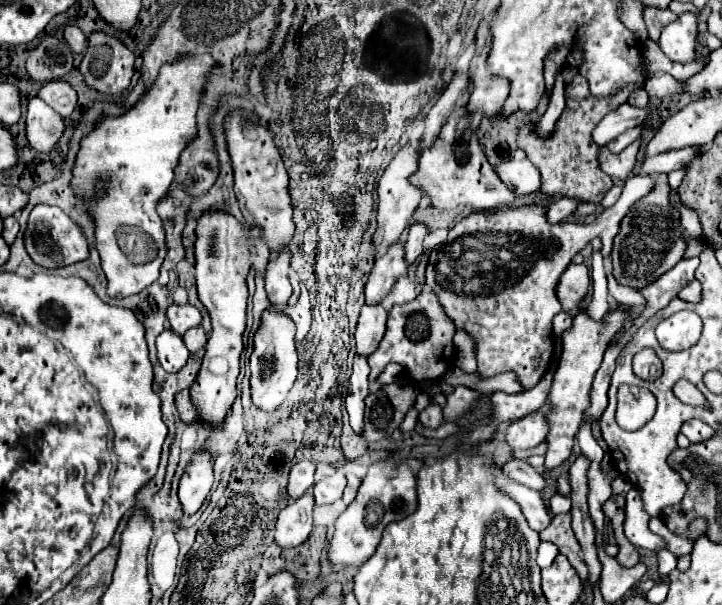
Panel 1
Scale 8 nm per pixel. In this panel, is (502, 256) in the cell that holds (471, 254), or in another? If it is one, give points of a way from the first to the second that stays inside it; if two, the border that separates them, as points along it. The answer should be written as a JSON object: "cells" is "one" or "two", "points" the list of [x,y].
{"cells":"one","points":[[497,261],[504,261]]}

